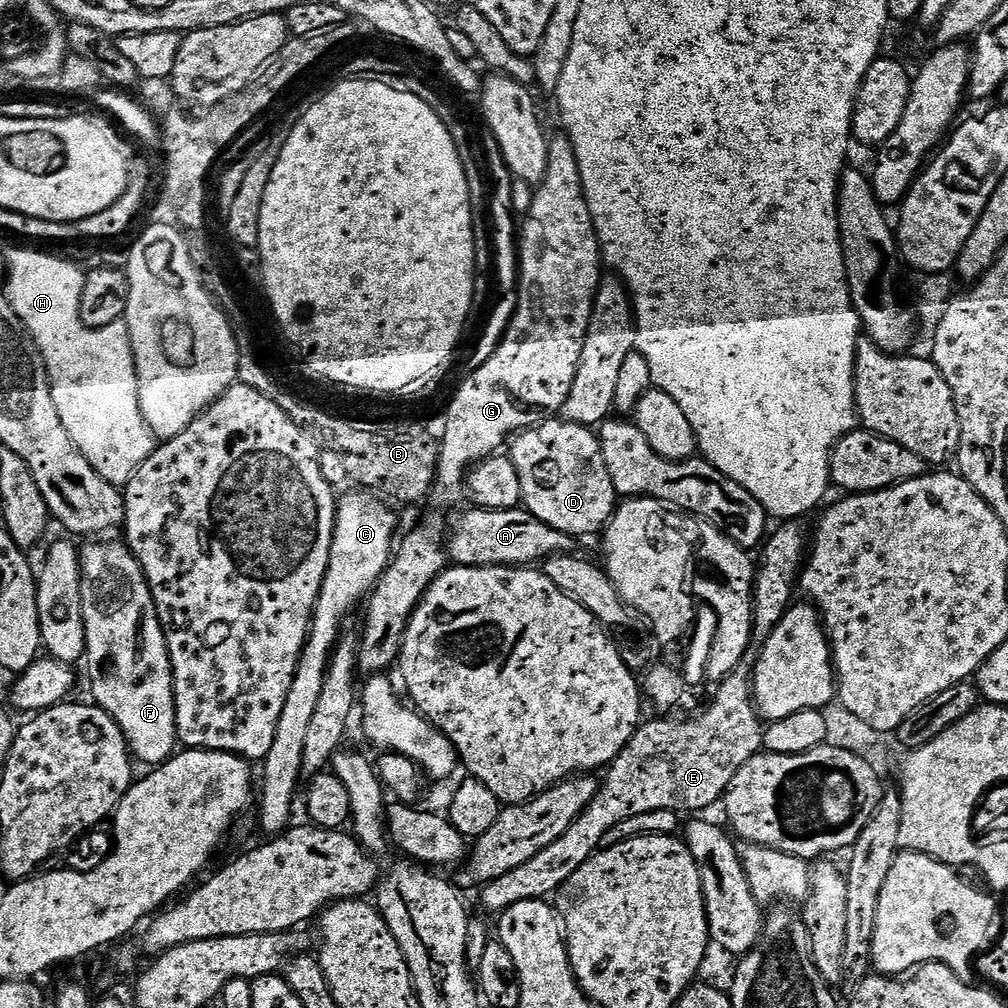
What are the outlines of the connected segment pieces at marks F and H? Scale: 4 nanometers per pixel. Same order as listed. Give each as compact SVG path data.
M105 539L103 542L88 542L80 548L80 569L83 572L83 584L82 584L82 614L84 615L84 621L86 622L86 646L88 647L88 651L86 653L86 665L88 664L88 676L92 679L92 696L91 699L94 701L96 707L101 708L102 710L106 710L106 714L110 714L114 718L114 722L118 722L118 726L122 730L122 734L128 740L129 749L135 757L137 761L140 760L144 764L148 764L147 766L159 766L165 764L166 761L172 759L174 753L178 748L178 737L176 734L176 695L174 694L174 686L172 685L172 660L168 657L168 643L166 642L166 638L164 637L164 628L160 625L160 615L156 613L156 603L154 602L154 598L152 597L152 591L150 590L150 586L148 585L148 579L146 578L146 574L144 573L144 567L140 565L138 562L138 558L135 554L132 553L131 550L128 549L127 543L120 542L120 544L115 544L114 541Z
M9 247L7 254L6 295L14 314L18 314L46 362L48 378L52 382L54 406L58 406L62 426L66 426L70 438L99 476L117 486L127 484L142 462L150 459L158 447L158 441L142 414L136 359L132 357L127 323L114 324L111 328L85 328L80 317L85 273L81 265L71 259L63 260L48 252L31 252L28 248Z

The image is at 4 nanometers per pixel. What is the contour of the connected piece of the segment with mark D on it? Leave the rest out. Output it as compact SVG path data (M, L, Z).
M568 418L545 420L519 433L511 448L510 459L522 486L520 499L536 519L568 536L592 536L596 531L597 535L612 519L618 497L600 453L597 433L591 427Z

